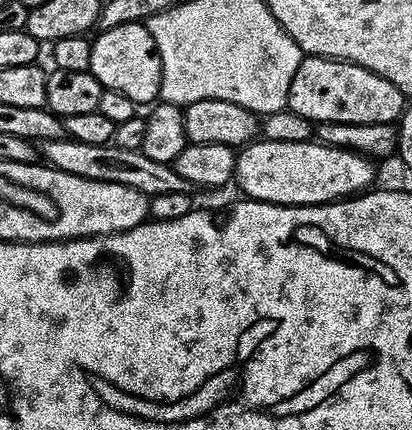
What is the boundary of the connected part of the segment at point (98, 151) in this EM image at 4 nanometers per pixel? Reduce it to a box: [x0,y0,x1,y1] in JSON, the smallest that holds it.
[39,138,190,198]

